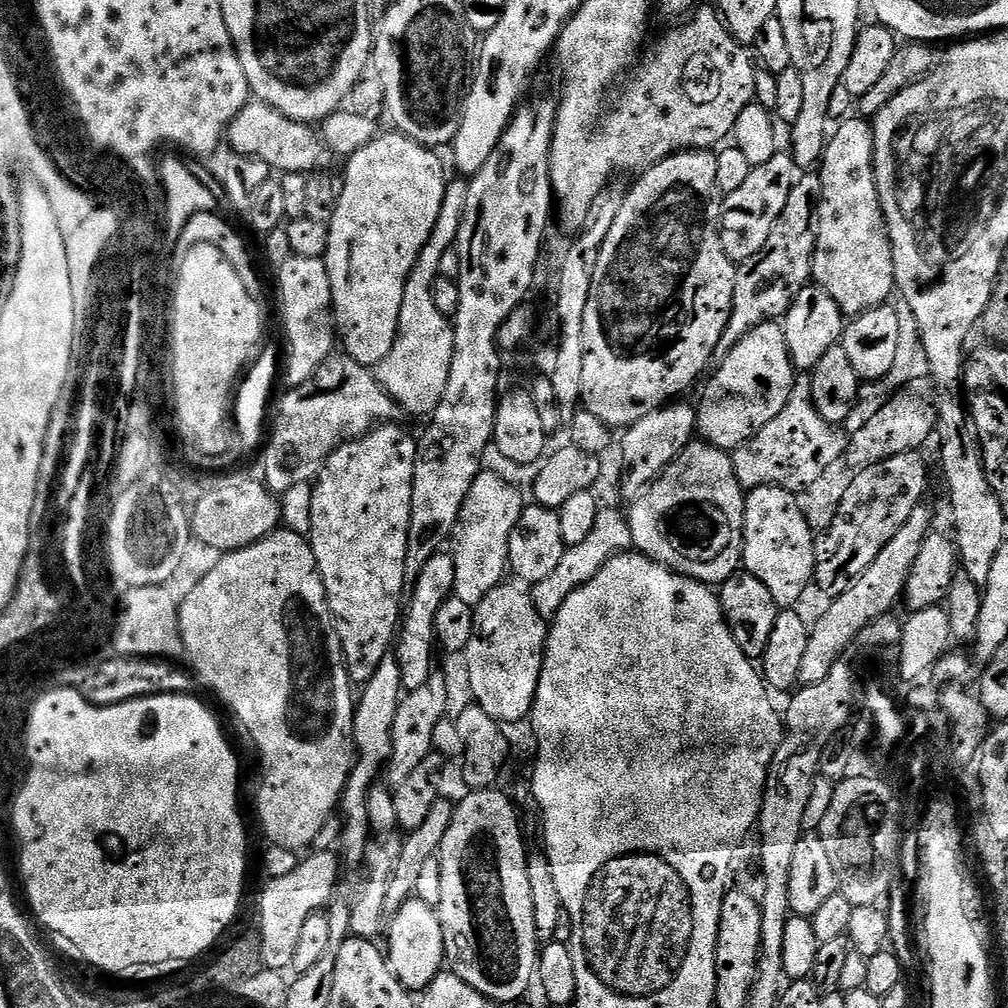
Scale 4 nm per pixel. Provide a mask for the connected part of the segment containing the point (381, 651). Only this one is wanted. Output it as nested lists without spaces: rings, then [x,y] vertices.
[[[396,422],[382,424],[360,439],[343,444],[335,454],[328,457],[312,489],[312,553],[318,562],[332,619],[336,621],[344,663],[356,686],[365,685],[378,670],[382,658],[393,651],[401,627],[402,605],[406,600],[406,538],[410,530],[410,498],[418,440],[415,435],[412,437],[406,429],[400,427],[404,426]]]

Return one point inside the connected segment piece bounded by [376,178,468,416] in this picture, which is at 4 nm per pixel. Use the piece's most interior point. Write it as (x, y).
(415, 371)

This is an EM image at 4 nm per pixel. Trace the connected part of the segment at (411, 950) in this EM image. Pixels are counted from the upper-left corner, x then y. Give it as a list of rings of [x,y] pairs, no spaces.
[[[413,898],[395,909],[393,916],[396,917],[393,920],[391,917],[386,932],[386,955],[388,963],[392,965],[392,972],[409,990],[429,988],[446,964],[444,931],[440,925],[439,911],[424,900]]]

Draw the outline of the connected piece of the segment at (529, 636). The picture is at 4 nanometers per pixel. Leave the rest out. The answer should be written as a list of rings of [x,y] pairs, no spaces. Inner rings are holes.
[[[509,582],[490,590],[474,611],[474,630],[464,649],[470,665],[474,703],[501,726],[527,721],[532,714],[538,678],[542,674],[544,650],[548,647],[549,621],[535,609],[527,591],[523,592]]]

